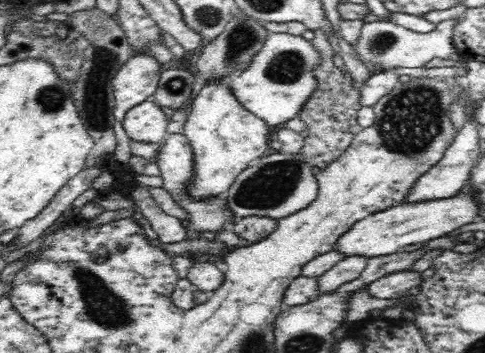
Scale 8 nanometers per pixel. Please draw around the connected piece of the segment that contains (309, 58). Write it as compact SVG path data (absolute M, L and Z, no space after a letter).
M272 32L252 63L241 73L228 78L232 95L236 96L244 109L263 119L273 129L277 128L296 118L316 89L313 69L320 58L317 48L303 36Z

